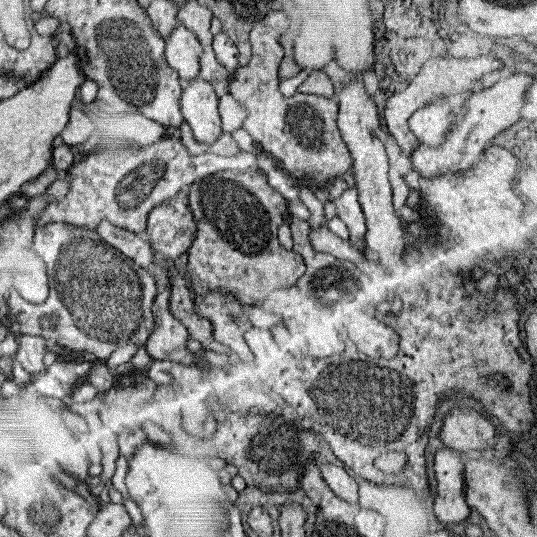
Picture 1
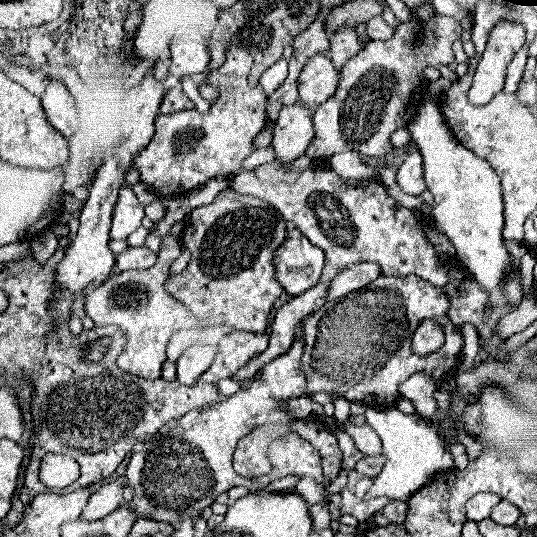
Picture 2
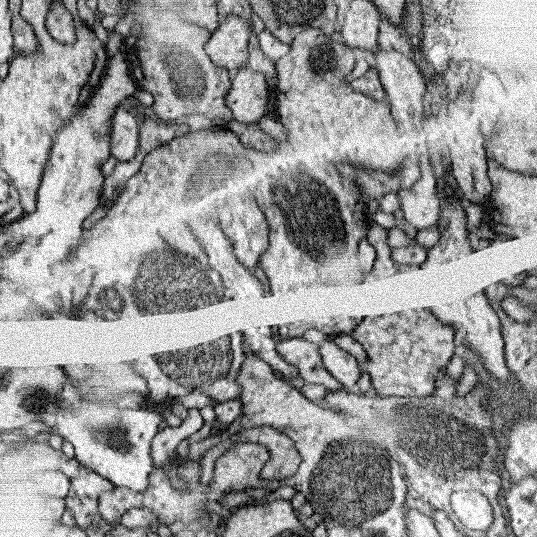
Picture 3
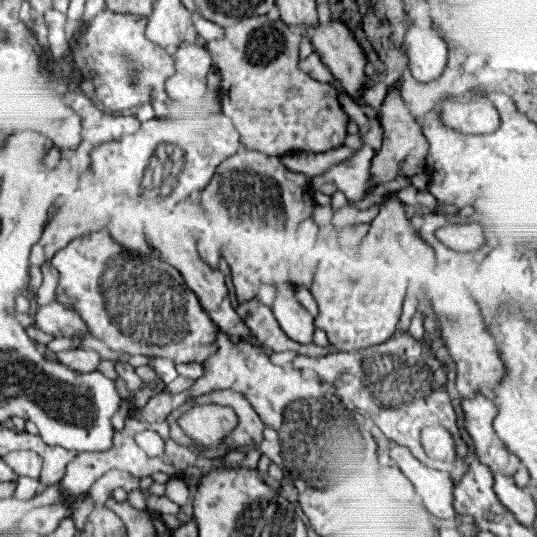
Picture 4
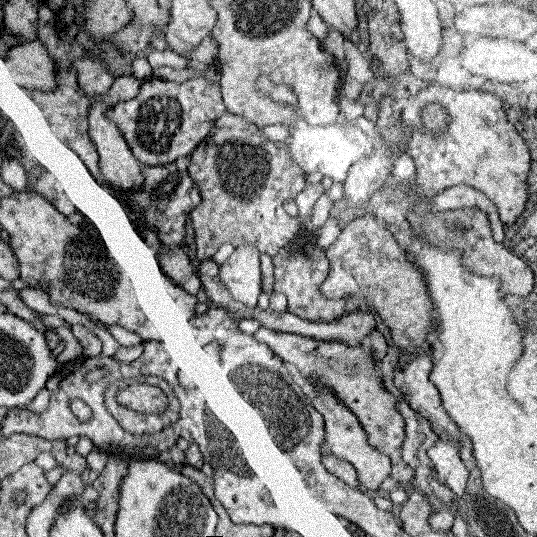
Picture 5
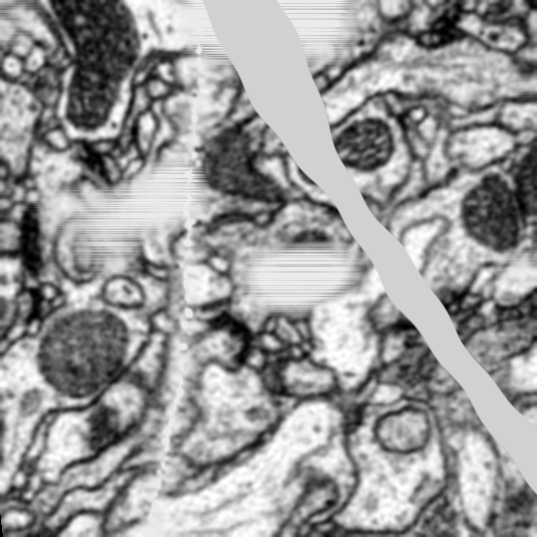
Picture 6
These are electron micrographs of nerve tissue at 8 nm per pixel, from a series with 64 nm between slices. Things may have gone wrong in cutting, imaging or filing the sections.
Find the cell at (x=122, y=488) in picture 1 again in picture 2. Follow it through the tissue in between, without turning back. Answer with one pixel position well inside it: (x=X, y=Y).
(x=319, y=514)

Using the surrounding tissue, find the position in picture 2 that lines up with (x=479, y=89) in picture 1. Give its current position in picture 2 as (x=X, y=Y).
(x=16, y=80)

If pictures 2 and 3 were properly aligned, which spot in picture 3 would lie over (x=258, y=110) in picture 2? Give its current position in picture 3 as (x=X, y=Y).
(x=286, y=84)

